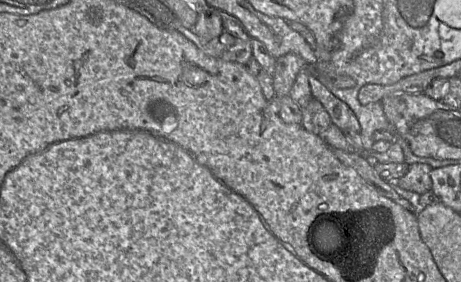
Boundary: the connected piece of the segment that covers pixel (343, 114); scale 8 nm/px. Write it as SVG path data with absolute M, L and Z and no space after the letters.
M310 74L308 77L312 97L318 100L328 112L331 122L341 131L353 131L360 133L361 127L354 112L349 106L329 91L316 77Z

